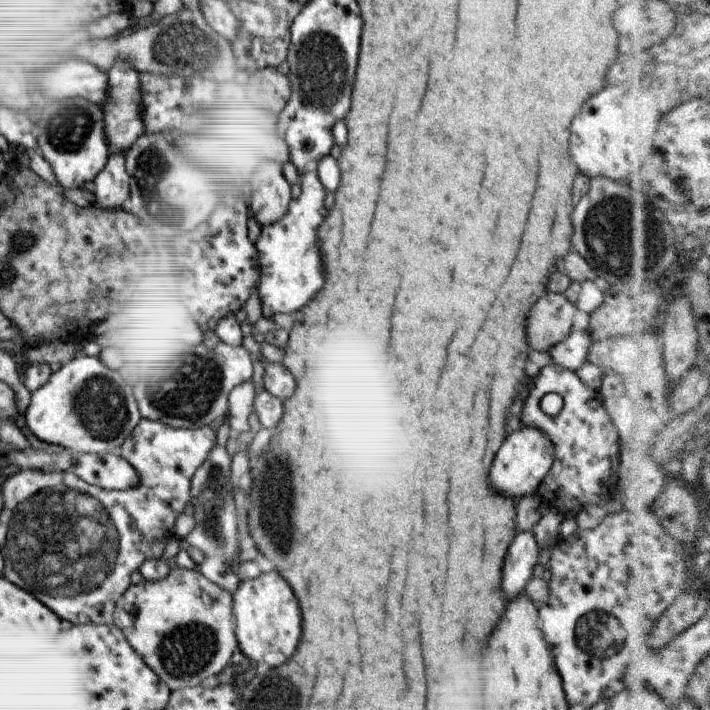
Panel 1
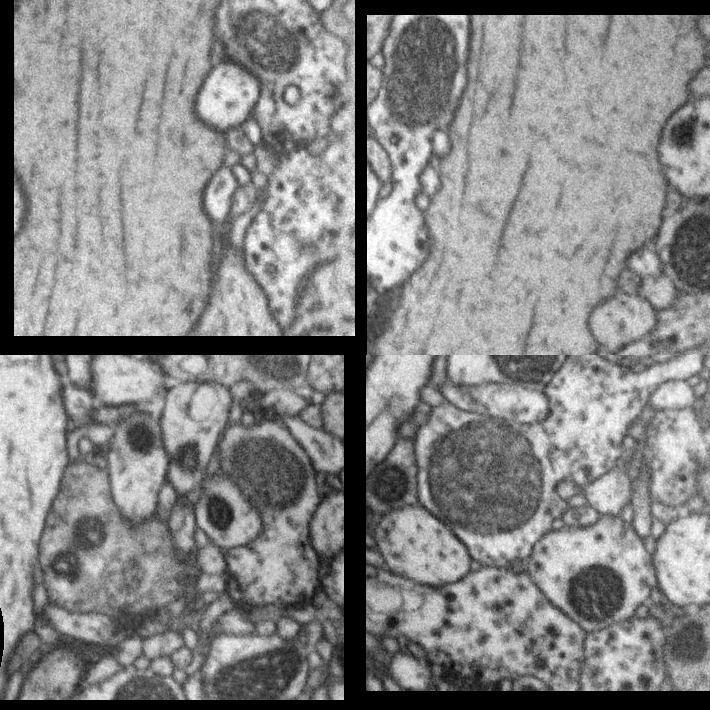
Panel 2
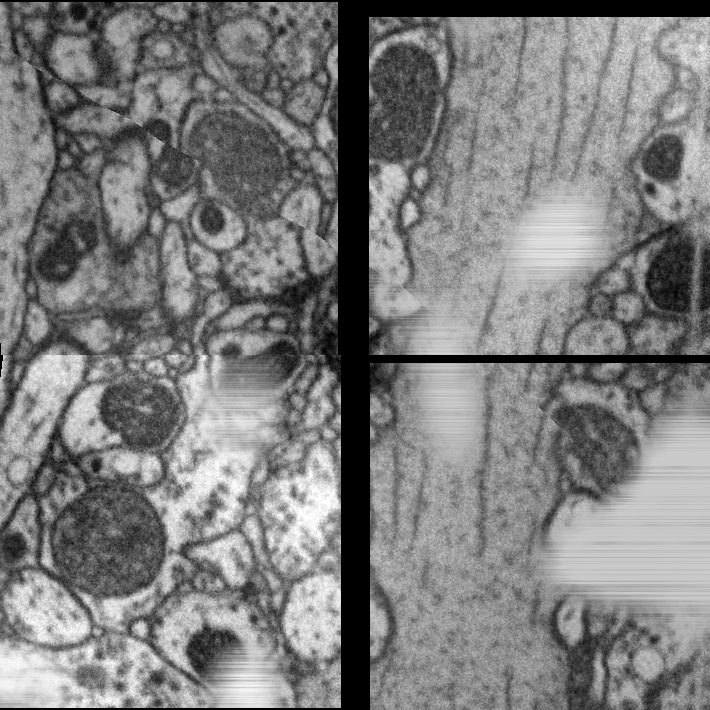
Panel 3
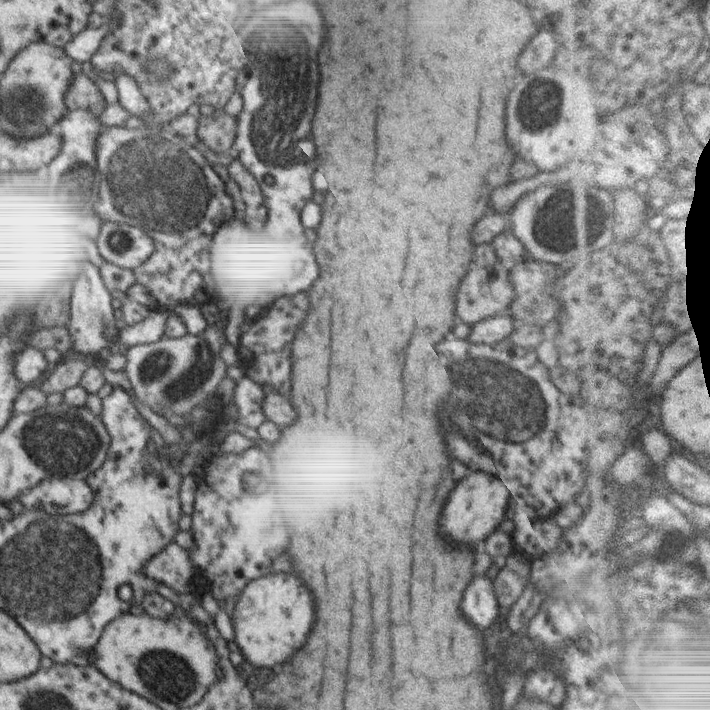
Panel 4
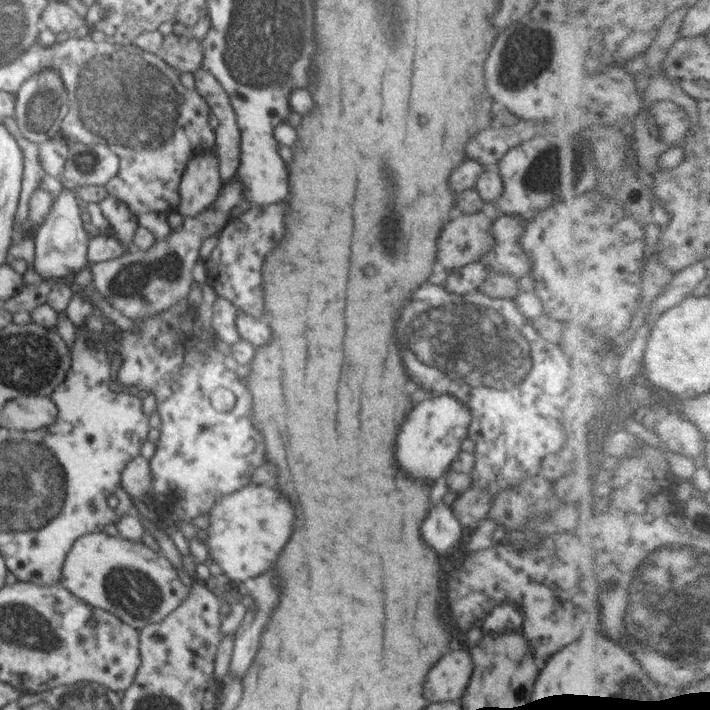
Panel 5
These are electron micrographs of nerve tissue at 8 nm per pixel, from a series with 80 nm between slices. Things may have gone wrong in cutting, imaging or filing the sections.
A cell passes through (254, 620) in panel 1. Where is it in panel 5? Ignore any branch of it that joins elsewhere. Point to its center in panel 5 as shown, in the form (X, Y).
(248, 529)

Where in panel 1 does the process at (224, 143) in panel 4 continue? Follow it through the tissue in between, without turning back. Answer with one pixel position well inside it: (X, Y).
(270, 91)

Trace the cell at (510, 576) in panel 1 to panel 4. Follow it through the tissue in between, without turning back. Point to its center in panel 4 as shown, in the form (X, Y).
(480, 605)

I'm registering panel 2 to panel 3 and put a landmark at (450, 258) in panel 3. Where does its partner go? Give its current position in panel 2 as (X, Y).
(474, 233)

